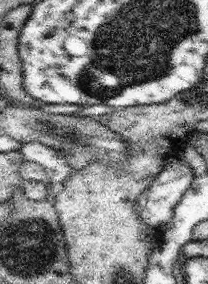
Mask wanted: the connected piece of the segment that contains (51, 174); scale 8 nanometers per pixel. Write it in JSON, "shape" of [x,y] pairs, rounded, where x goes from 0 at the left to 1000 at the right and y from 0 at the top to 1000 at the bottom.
{"shape":[[[183,496],[106,507],[96,525],[106,560],[168,567],[212,588],[250,651],[303,648],[341,613],[341,592],[317,560],[279,535]]]}

